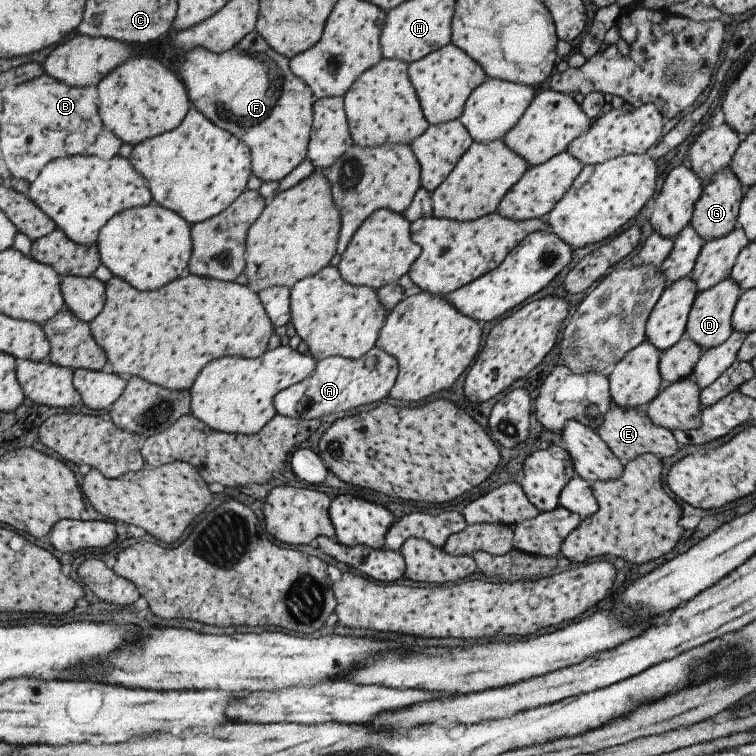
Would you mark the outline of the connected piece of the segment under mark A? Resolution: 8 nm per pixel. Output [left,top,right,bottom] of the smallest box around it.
[273,346,399,419]

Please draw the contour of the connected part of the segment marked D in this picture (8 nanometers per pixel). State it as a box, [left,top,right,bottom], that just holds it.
[685,278,744,350]

